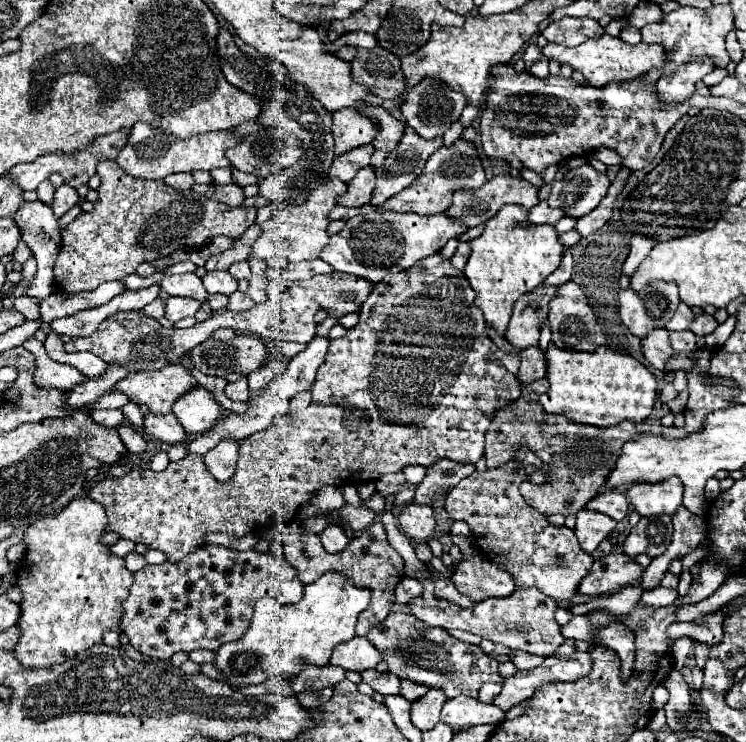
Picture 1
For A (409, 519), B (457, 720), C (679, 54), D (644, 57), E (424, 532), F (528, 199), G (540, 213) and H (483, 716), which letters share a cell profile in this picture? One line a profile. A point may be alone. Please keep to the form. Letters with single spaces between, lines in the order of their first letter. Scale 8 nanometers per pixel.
A E
B H
C
D
F
G

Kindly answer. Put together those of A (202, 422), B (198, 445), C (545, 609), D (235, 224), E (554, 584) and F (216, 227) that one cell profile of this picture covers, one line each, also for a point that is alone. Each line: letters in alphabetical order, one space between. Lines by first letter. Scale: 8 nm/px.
A
B
C
D F
E

